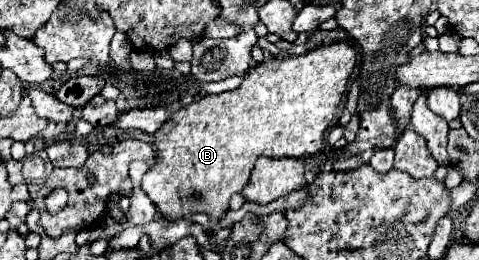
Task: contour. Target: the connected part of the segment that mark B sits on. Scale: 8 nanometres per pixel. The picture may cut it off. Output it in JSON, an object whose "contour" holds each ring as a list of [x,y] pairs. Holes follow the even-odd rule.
{"contour":[[[333,41],[331,45],[321,45],[321,47],[315,47],[311,51],[307,51],[305,55],[297,55],[297,57],[271,57],[269,61],[263,61],[263,63],[257,63],[241,81],[241,85],[235,89],[235,91],[225,91],[225,93],[219,93],[219,95],[205,95],[197,101],[193,101],[191,105],[179,109],[177,113],[173,113],[159,131],[155,131],[153,135],[153,145],[155,145],[155,153],[157,153],[157,163],[143,175],[143,191],[149,195],[149,199],[155,203],[155,207],[167,217],[167,219],[179,219],[183,217],[185,213],[207,213],[211,217],[211,225],[215,225],[227,211],[227,205],[229,205],[229,199],[233,193],[239,193],[247,181],[249,181],[249,175],[251,175],[251,169],[257,161],[257,157],[265,155],[265,157],[307,157],[307,155],[313,155],[317,151],[321,151],[323,147],[323,139],[325,139],[325,131],[329,129],[329,125],[333,125],[333,119],[335,119],[335,113],[337,113],[337,105],[341,103],[341,97],[343,93],[347,91],[347,85],[349,85],[349,79],[351,79],[351,73],[357,65],[357,47],[351,45],[351,43],[345,43],[345,41]],[[193,191],[199,191],[201,197],[193,197],[193,195],[187,195],[187,193],[193,193]]]}

